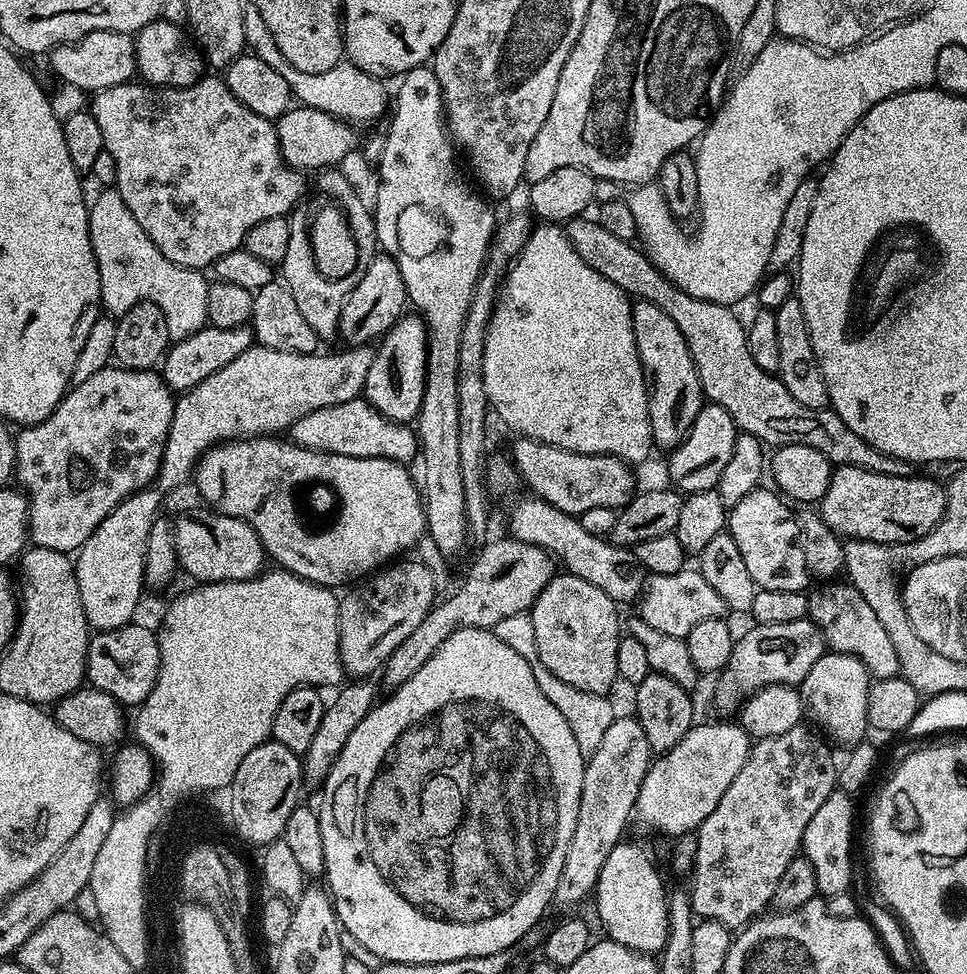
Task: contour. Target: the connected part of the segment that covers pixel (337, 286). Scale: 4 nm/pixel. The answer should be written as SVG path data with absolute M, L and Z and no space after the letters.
M300 210L293 211L290 216L290 242L286 246L286 258L278 266L278 272L282 275L282 282L294 294L294 302L298 305L298 311L310 330L321 340L336 340L340 331L340 315L344 299L348 296L349 281L328 280L316 268L314 254L311 250L311 238L309 236L309 221L304 220Z

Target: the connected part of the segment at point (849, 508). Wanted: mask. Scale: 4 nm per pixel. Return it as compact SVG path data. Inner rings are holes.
M845 464L833 467L829 488L818 501L821 519L841 538L873 540L876 544L914 542L944 517L946 488L924 476L891 476Z

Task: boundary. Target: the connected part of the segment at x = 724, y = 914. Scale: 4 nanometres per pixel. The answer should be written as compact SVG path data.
M801 726L794 730L786 730L786 734L778 734L778 738L766 738L765 740L755 741L751 745L748 757L746 758L746 766L742 766L742 770L738 770L738 778L734 778L734 782L730 782L726 794L722 794L722 802L718 802L718 806L714 806L714 814L710 814L710 818L706 818L706 822L702 822L702 826L695 833L695 857L690 871L690 878L692 878L690 895L693 913L699 919L722 922L727 928L733 930L743 929L751 924L753 920L757 919L771 905L774 886L778 886L778 878L782 878L782 874L786 871L786 866L790 866L792 859L801 851L804 835L806 834L806 825L809 824L810 818L814 818L818 806L822 806L822 802L826 802L826 798L830 798L830 794L837 791L837 761L832 761L831 750L811 732L811 730L813 731L811 727L808 727L809 729L807 727Z

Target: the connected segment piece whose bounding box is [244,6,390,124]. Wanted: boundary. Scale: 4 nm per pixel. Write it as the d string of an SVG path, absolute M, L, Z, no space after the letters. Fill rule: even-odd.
M250 6L245 9L245 45L254 56L261 58L266 66L273 67L278 74L282 75L282 78L285 78L290 85L293 97L301 105L320 109L332 116L339 116L352 124L368 122L378 117L384 110L387 111L390 104L390 92L387 92L383 85L385 83L379 77L366 74L349 60L341 60L323 74L306 74L305 71L299 71L285 60L270 30L266 26L265 28L258 27L260 19L261 15L258 14L256 8Z

